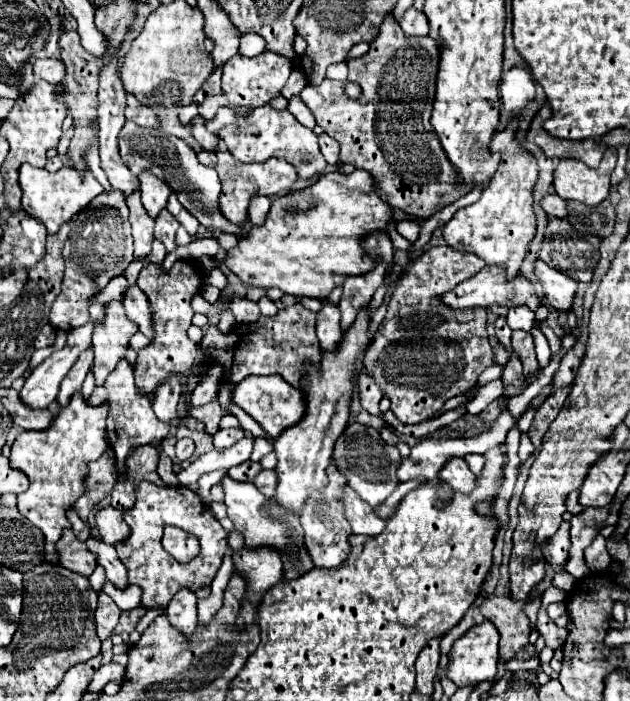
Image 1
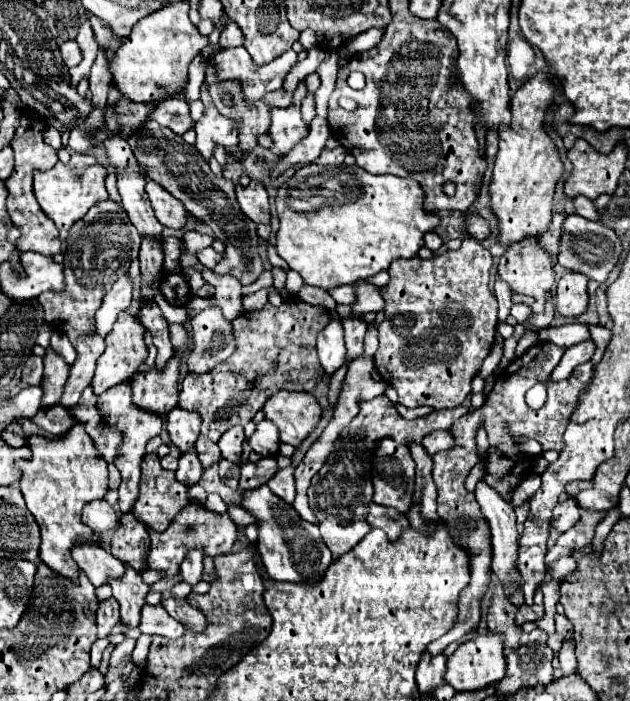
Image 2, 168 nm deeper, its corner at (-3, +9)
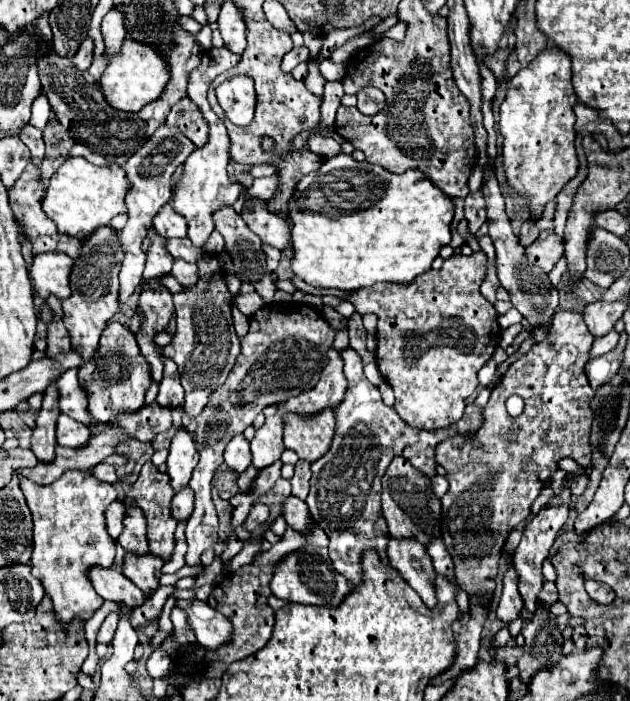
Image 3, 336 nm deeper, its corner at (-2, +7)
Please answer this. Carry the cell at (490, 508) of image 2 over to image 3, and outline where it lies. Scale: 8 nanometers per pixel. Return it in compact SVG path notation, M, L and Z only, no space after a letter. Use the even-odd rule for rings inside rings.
M509 566L503 578L503 594L497 606L497 618L509 624L521 616L521 610L523 610L523 600L517 590L517 572L513 566Z

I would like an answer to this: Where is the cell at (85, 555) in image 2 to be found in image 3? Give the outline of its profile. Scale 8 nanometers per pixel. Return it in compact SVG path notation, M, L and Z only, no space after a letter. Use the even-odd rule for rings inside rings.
M91 568L89 570L89 580L95 588L95 592L103 600L113 600L113 602L123 602L129 608L141 606L147 596L135 588L135 584L123 576L121 572L115 572L115 568Z

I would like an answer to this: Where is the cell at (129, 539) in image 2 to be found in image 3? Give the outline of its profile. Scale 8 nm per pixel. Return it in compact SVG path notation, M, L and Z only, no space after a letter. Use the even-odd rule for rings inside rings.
M127 554L125 564L123 564L123 574L143 592L151 590L151 594L159 588L159 578L161 578L161 568L163 560L155 558L153 554L145 556L135 556Z

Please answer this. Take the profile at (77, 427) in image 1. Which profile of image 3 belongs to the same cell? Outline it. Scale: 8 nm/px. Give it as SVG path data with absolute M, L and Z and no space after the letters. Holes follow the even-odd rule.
M79 470L65 472L59 480L55 480L49 486L35 484L29 479L20 479L20 488L33 514L33 554L29 560L31 574L41 580L45 594L51 598L57 622L69 624L73 618L85 622L103 604L103 600L95 594L91 580L87 578L87 570L91 566L111 568L115 562L115 540L107 534L103 514L107 506L117 500L117 490L113 488L113 484L99 482L89 472L79 472Z

